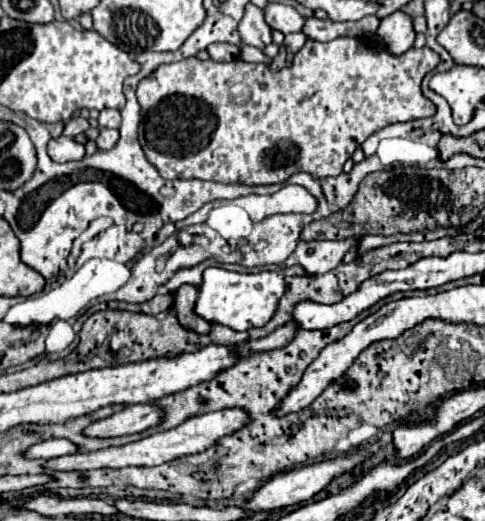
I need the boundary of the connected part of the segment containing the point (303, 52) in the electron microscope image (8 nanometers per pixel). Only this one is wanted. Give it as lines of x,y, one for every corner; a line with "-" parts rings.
338,37
334,41
314,41
308,39
304,43
304,47
294,55
292,65
278,73
272,73
268,69
268,65
254,65
254,63
246,63
242,59
234,59
230,63
216,63
212,59
208,61
200,61
198,57
188,57
184,61
178,63
170,63
170,65
160,65
148,79
142,79
138,89
136,89
136,97
138,103
142,107
142,123
140,123
140,145
146,153
146,159
156,167
156,171
160,173
162,179
202,179
202,181
216,181
216,183
226,183
226,185
272,185
272,183
286,183
294,173
310,173
314,179
322,179
322,177
336,177
342,173
344,163
352,157
352,153
376,131
380,131
386,125
392,123
406,123
406,121
414,121
414,119
422,119
422,117
432,117
436,113
436,107
432,101
424,99
422,91
420,91
420,83
424,79
426,73
434,71
438,65
440,57
432,51
432,49
408,49
404,55
394,57
390,55
384,47
370,47
364,41
358,39
350,39
350,37

